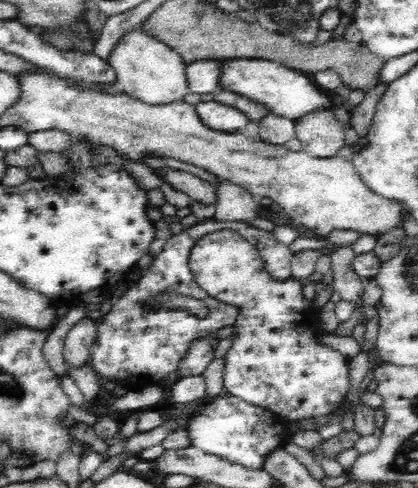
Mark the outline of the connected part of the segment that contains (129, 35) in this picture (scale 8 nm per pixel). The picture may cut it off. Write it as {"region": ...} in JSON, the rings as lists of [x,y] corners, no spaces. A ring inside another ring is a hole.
{"region":[[[142,25],[128,29],[119,37],[109,52],[109,65],[115,70],[116,85],[136,100],[146,104],[168,104],[183,100],[189,90],[187,63],[175,49],[170,48],[155,35],[148,35]]]}

